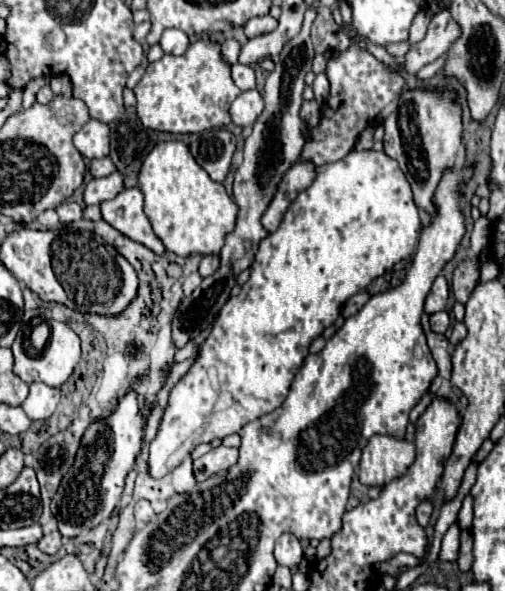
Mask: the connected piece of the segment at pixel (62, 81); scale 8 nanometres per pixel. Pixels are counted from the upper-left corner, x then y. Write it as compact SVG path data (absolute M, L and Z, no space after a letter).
M56 74L50 80L50 88L54 90L54 94L60 96L72 96L72 82L66 74Z

